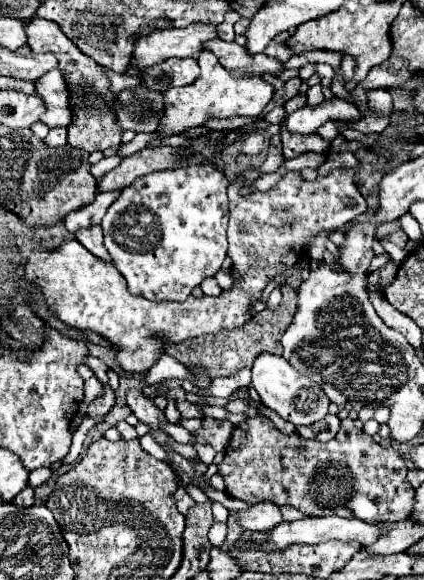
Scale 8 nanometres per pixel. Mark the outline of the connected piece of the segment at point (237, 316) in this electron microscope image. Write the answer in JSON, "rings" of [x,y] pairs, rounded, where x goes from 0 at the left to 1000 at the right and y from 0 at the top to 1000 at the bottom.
{"rings":[[[587,293],[540,321],[540,441],[550,445],[550,466],[568,472],[568,483],[540,503],[512,514],[446,510],[436,521],[356,521],[333,510],[314,510],[300,500],[295,479],[267,455],[233,448],[196,431],[182,414],[163,414],[125,431],[78,431],[64,445],[54,479],[87,493],[116,534],[144,555],[219,569],[248,579],[276,603],[276,624],[300,641],[351,638],[384,610],[384,590],[361,576],[389,576],[389,590],[432,590],[441,583],[512,576],[526,566],[573,562],[592,552],[587,531],[616,517],[620,497],[639,479],[696,459],[719,434],[715,417],[738,414],[752,400],[800,397],[818,383],[866,366],[866,348],[833,317],[837,293],[785,293],[776,303],[748,303],[743,314],[710,310],[705,297],[682,297],[634,331],[597,331],[592,338],[564,338],[564,324],[611,307],[611,293]]]}

